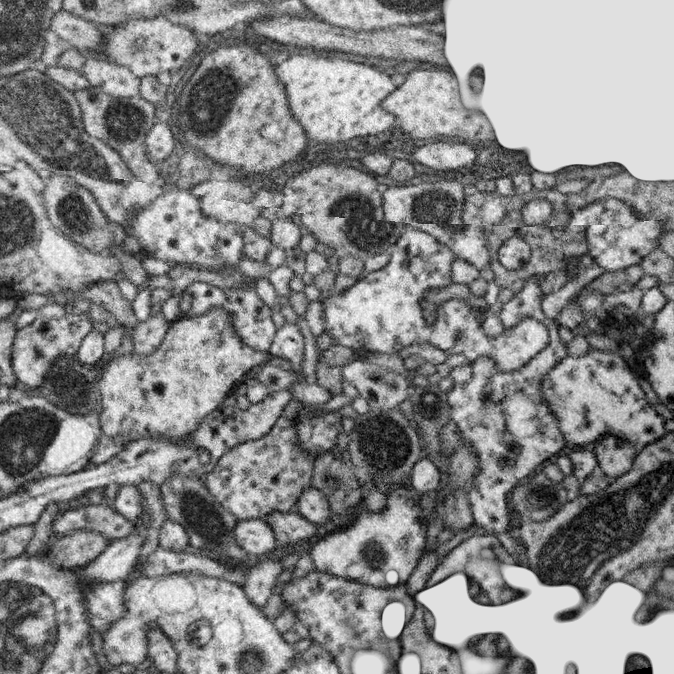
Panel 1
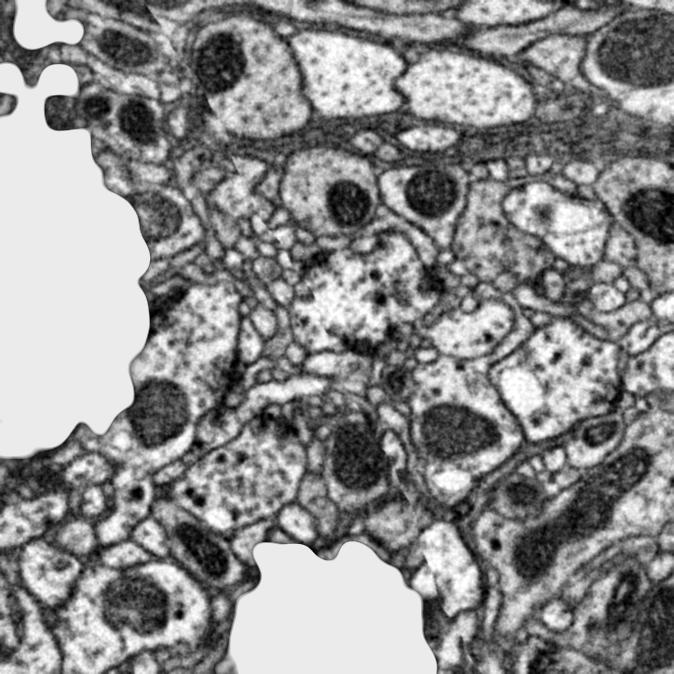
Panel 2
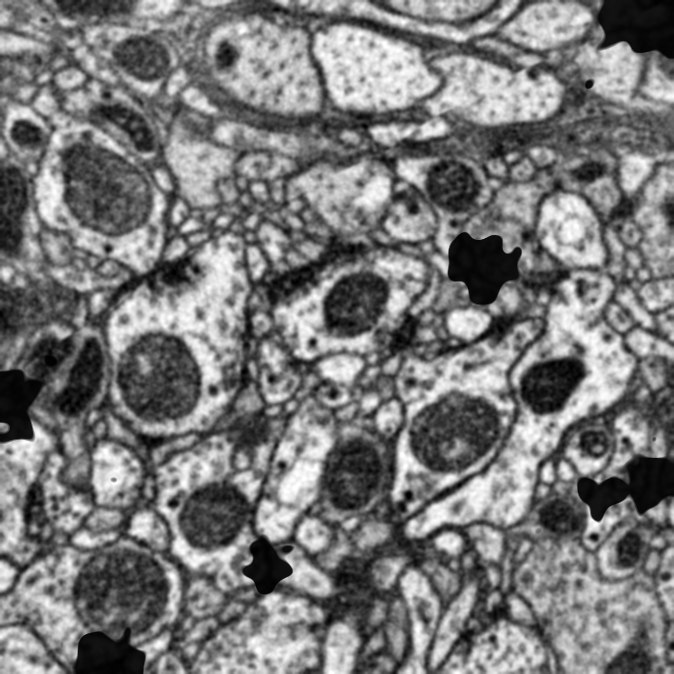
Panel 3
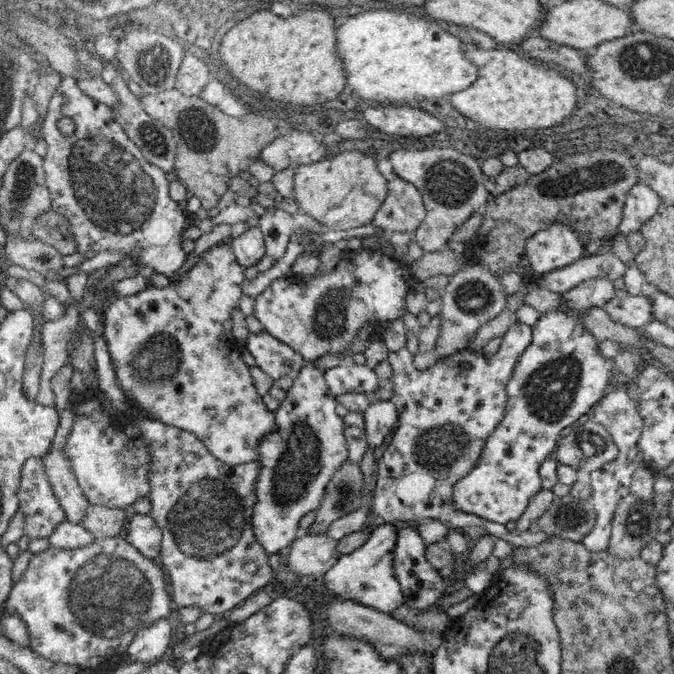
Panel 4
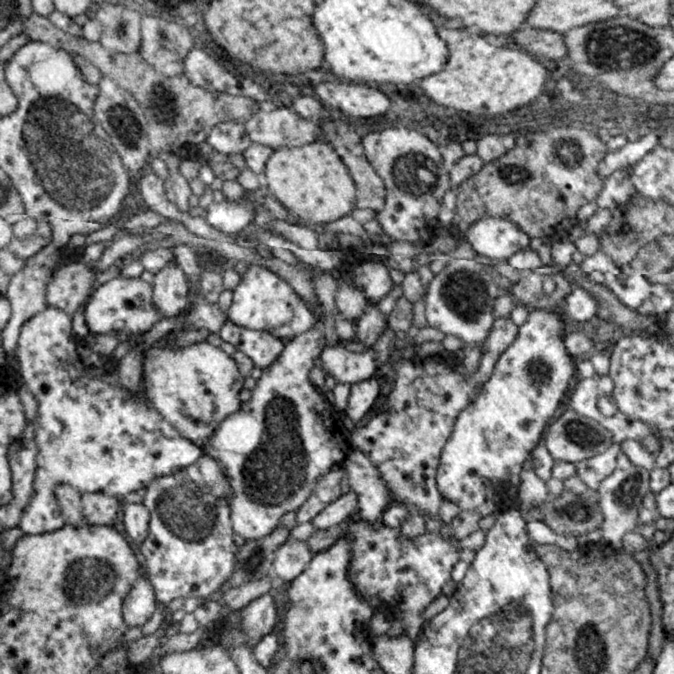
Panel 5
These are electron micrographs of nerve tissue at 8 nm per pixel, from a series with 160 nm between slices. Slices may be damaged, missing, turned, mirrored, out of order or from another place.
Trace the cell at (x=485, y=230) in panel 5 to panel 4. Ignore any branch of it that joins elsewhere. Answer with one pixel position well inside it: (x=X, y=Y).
(x=558, y=246)

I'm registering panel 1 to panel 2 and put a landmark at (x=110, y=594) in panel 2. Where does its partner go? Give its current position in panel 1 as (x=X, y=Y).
(x=133, y=595)

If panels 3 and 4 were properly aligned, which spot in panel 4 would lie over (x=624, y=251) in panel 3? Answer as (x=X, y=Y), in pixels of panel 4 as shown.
(x=620, y=263)

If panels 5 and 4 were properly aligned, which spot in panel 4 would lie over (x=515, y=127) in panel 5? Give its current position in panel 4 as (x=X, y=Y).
(x=558, y=141)

